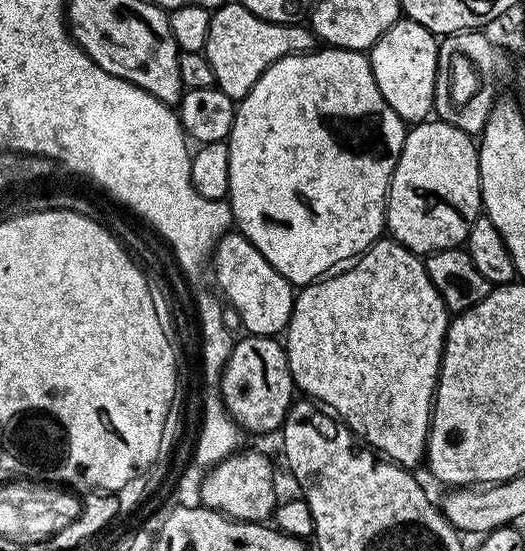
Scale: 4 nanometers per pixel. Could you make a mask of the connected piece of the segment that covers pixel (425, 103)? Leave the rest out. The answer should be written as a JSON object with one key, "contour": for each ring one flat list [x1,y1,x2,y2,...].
{"contour":[[399,18,369,49,368,59,376,86,384,102,388,102,404,122,422,122,431,115,439,43,439,37,420,26,420,22]]}

